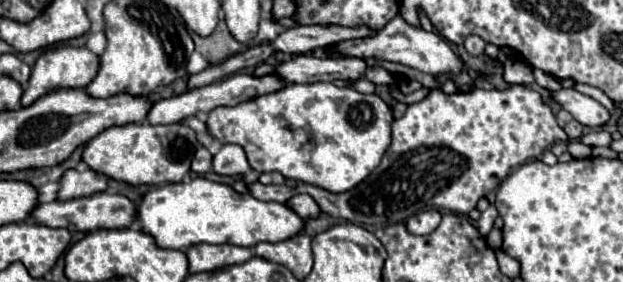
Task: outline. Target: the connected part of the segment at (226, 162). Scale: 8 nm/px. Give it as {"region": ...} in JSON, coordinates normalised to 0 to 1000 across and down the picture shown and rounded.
{"region":[[[358,514],[342,557],[342,606],[352,621],[393,621],[400,599],[393,535],[384,514]]]}

